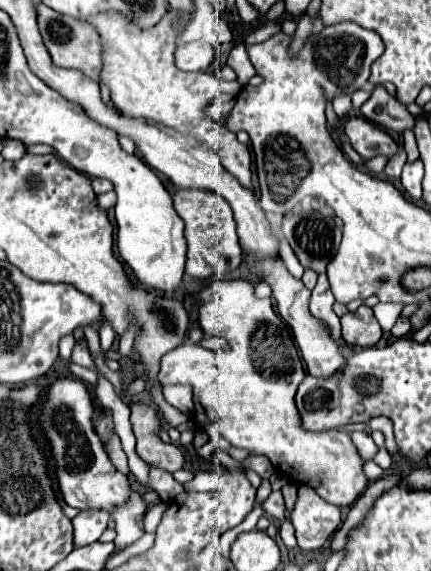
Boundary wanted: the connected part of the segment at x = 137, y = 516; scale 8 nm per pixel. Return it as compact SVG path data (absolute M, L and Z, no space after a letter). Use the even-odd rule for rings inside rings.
M136 490L130 492L130 498L122 506L110 512L112 520L116 522L116 540L114 540L116 550L126 548L128 544L136 542L142 536L144 512L146 512L146 504Z

